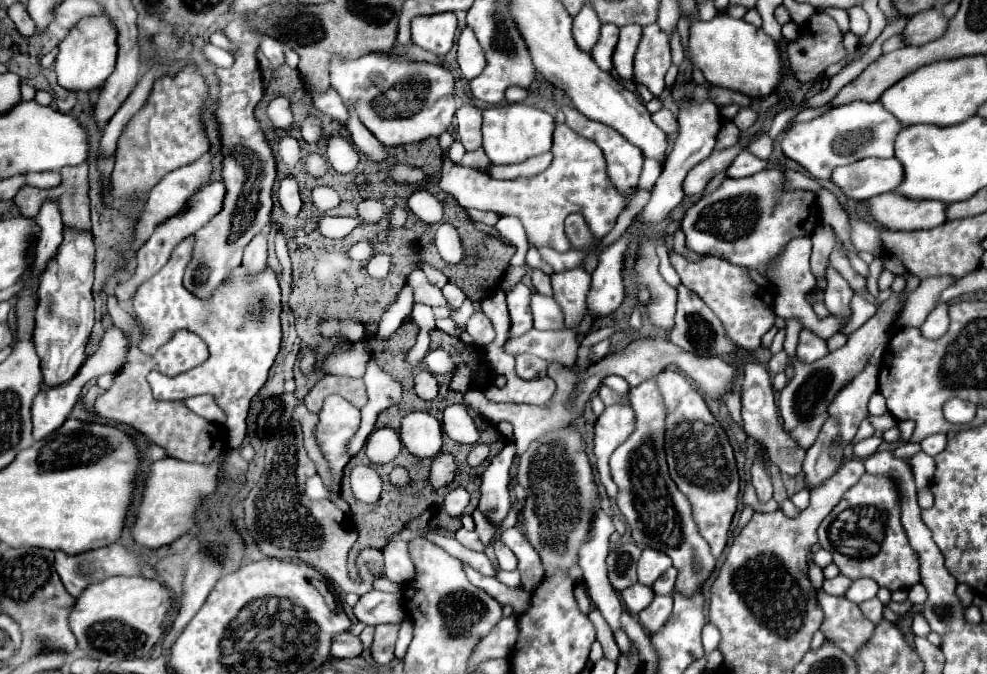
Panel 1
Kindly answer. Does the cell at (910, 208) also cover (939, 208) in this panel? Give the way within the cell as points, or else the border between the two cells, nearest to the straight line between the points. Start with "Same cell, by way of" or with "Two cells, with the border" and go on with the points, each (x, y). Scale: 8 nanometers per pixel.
Same cell, by way of (925, 206)

